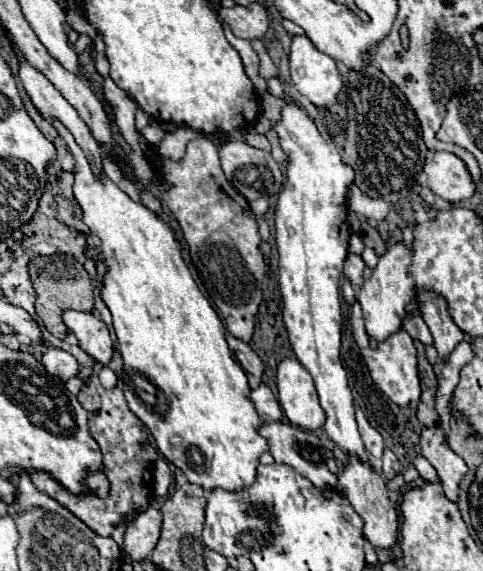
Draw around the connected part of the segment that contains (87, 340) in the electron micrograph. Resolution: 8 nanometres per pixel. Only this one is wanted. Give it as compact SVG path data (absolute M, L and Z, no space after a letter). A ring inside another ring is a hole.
M66 312L64 324L70 332L76 334L78 344L84 352L88 352L96 362L108 364L114 354L114 344L110 338L108 326L90 312Z

